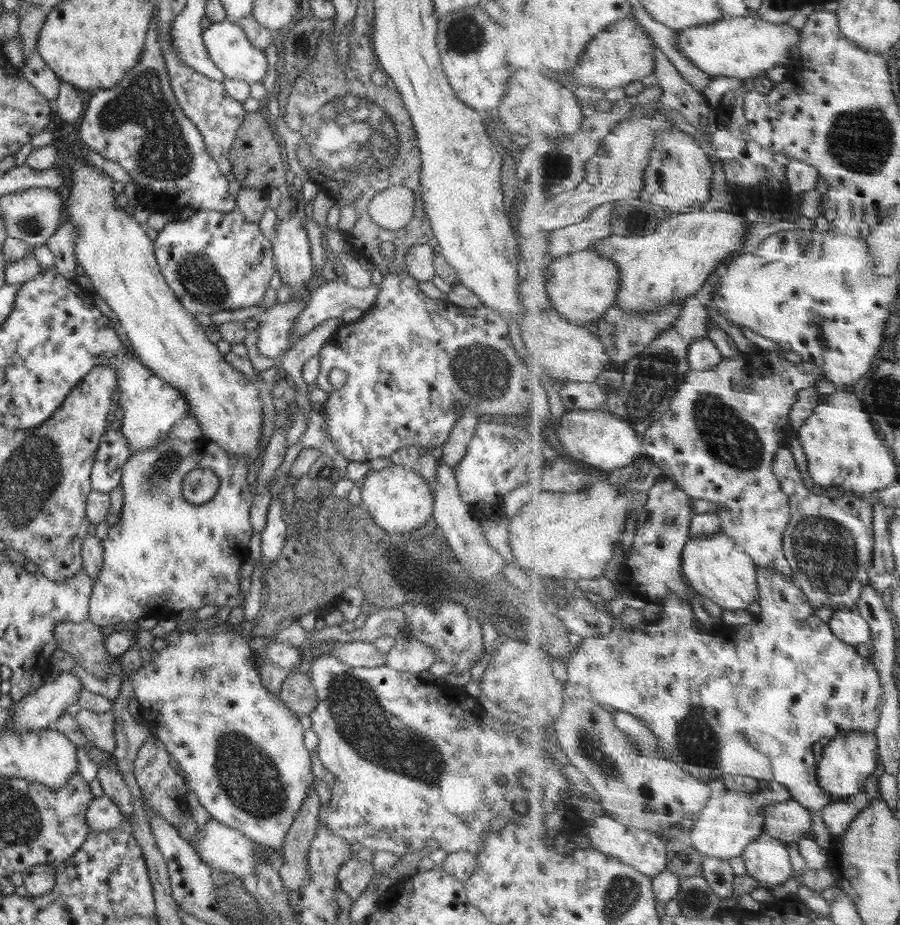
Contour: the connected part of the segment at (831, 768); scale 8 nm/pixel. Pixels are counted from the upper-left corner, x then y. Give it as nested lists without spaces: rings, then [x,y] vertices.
[[[852,731],[843,733],[824,748],[819,762],[821,786],[828,790],[833,800],[840,802],[854,794],[864,793],[867,781],[875,774],[880,764],[879,736],[877,731]]]

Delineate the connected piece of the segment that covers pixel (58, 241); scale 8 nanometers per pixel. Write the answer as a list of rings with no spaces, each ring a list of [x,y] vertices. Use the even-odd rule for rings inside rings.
[[[70,220],[60,224],[54,234],[50,235],[50,238],[46,241],[48,248],[54,254],[54,268],[65,277],[68,277],[71,281],[78,277],[76,274],[76,228]]]

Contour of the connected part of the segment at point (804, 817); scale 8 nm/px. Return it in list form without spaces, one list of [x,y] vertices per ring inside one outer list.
[[[795,799],[767,808],[767,824],[763,833],[775,836],[788,844],[800,843],[814,830],[812,810]]]

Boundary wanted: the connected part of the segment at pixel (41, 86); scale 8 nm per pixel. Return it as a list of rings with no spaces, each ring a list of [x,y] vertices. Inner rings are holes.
[[[35,51],[21,69],[24,78],[36,87],[38,93],[44,96],[48,102],[53,103],[60,91],[60,79],[46,65],[44,59],[40,57],[40,53]]]

